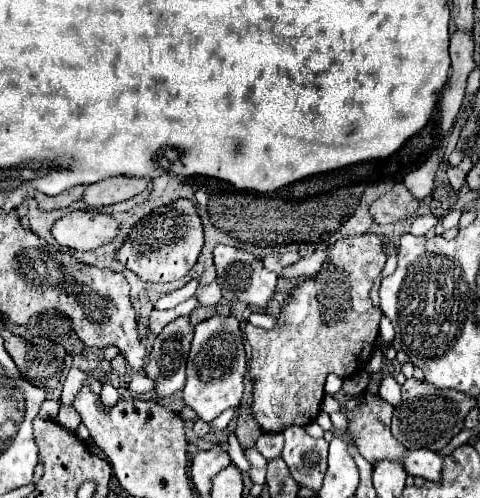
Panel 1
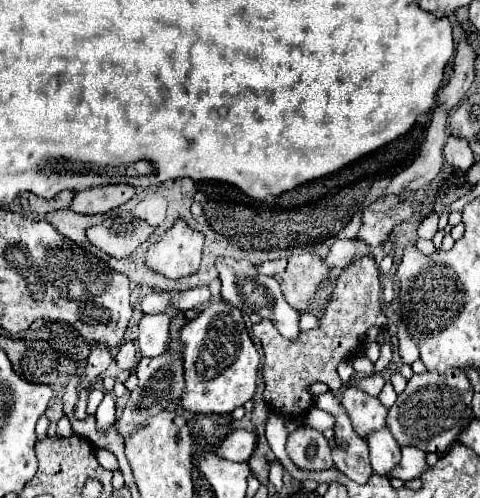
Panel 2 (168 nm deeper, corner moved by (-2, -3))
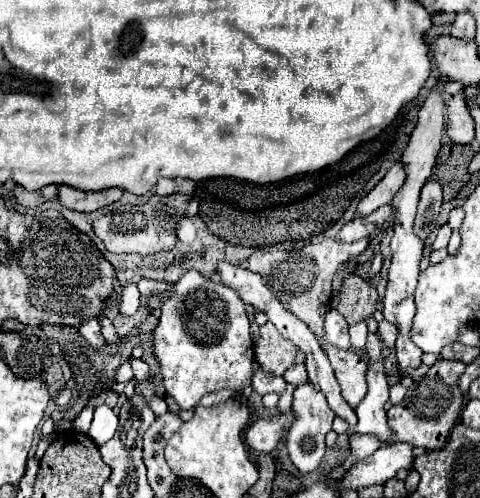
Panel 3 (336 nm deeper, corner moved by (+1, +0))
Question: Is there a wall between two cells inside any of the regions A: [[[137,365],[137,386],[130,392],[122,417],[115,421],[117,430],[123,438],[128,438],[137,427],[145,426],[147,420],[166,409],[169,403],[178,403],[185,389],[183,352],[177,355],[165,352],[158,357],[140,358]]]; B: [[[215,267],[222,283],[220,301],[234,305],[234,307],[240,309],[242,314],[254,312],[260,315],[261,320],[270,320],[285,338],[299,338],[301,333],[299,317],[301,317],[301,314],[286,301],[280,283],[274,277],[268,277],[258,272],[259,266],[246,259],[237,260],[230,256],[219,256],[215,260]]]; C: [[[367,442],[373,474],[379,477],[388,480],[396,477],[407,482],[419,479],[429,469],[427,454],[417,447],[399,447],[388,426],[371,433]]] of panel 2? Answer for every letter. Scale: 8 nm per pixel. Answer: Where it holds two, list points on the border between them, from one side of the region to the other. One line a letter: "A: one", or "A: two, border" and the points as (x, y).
A: one
B: one
C: two, border (401, 448), (400, 460), (391, 470), (391, 477)

